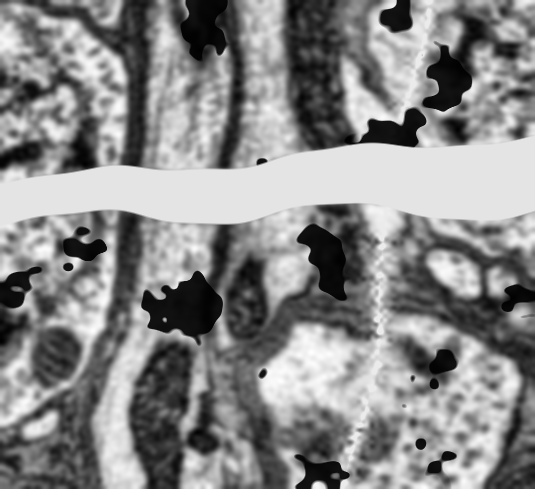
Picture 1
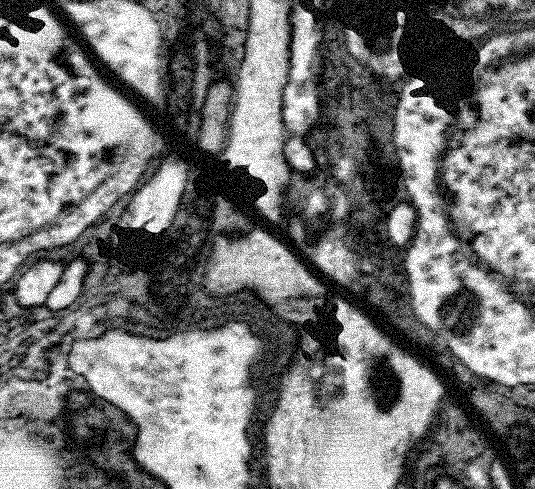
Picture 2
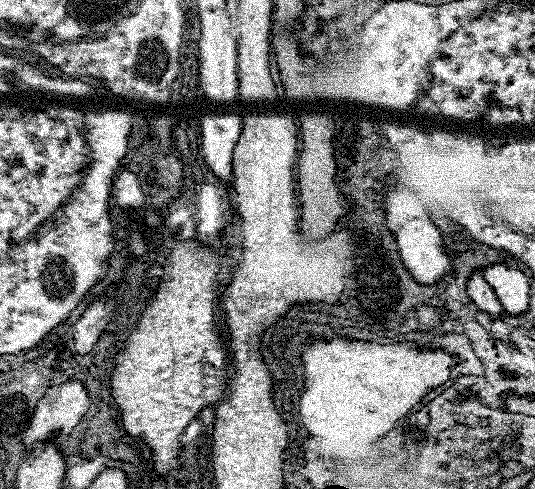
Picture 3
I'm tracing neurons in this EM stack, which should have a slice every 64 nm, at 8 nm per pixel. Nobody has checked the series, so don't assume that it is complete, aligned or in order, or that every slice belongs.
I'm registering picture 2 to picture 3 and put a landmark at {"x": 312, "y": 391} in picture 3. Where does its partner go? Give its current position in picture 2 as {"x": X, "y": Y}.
{"x": 232, "y": 391}

